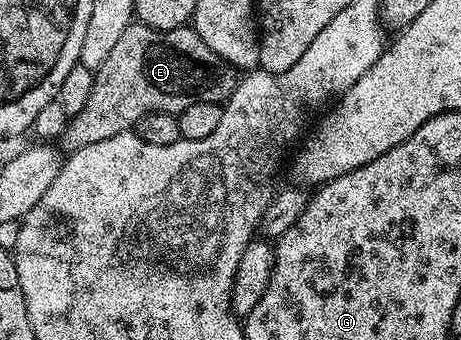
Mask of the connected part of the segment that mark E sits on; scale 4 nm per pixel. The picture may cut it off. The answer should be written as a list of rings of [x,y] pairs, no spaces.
[[[134,21],[127,33],[119,37],[115,49],[111,49],[111,53],[108,54],[107,61],[103,61],[103,65],[94,74],[91,97],[87,97],[87,105],[83,105],[83,109],[79,109],[79,113],[70,118],[65,127],[63,143],[69,146],[70,152],[75,152],[87,145],[107,141],[107,137],[115,137],[124,131],[133,131],[137,122],[147,117],[147,113],[162,111],[168,115],[178,116],[183,109],[196,103],[224,104],[237,88],[238,82],[238,68],[231,67],[220,59],[192,26],[160,31],[140,21]]]

